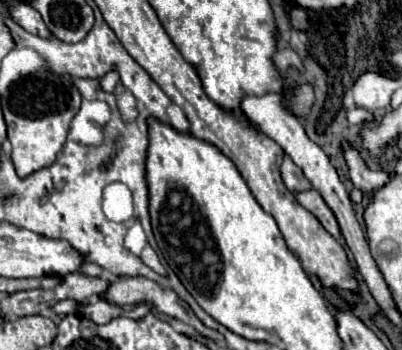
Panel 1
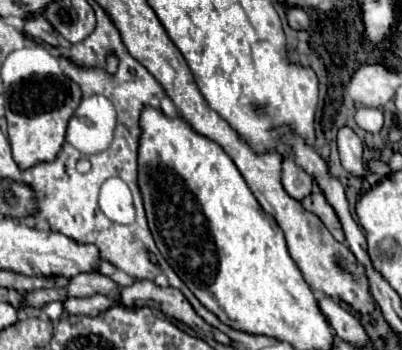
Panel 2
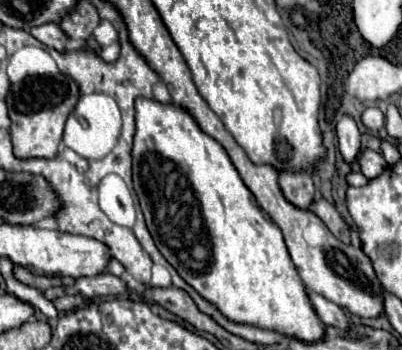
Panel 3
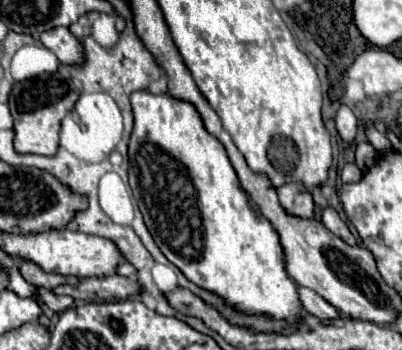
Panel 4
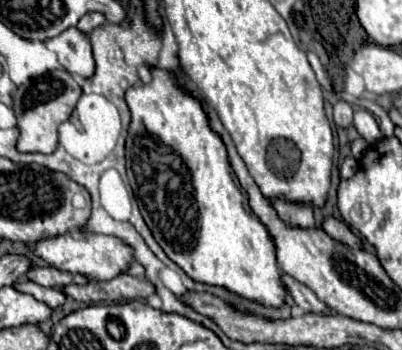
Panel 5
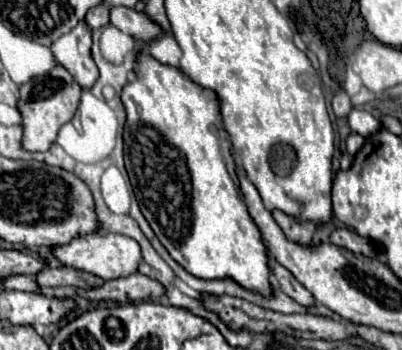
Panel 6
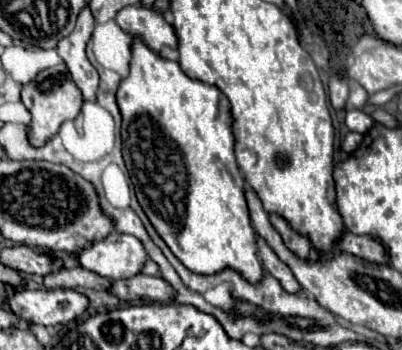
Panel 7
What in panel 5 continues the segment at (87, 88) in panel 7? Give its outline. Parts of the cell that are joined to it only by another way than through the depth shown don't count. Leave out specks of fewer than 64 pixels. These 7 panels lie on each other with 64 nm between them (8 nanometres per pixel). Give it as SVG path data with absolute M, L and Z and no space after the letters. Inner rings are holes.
M68 28L68 32L62 32L60 36L46 40L46 46L56 52L58 62L72 74L80 78L92 78L94 74L94 58L92 58L92 46L90 38L80 32L78 28Z

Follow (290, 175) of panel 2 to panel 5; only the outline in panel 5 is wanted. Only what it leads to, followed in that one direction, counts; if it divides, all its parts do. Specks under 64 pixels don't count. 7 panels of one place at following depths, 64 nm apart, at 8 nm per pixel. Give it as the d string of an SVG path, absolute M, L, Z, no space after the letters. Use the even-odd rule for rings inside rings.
M274 202L274 210L280 216L280 220L290 228L314 228L314 214L308 206Z

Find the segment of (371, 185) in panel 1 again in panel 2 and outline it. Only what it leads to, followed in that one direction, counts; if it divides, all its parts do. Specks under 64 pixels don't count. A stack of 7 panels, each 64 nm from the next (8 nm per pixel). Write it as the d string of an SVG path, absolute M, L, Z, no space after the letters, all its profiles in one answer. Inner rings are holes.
M342 126L338 130L338 152L340 152L340 160L342 160L342 166L352 172L356 178L360 180L368 180L370 184L376 184L382 180L382 176L376 176L376 174L370 174L364 166L364 160L362 160L362 140L358 138L358 134L350 128L350 126Z

